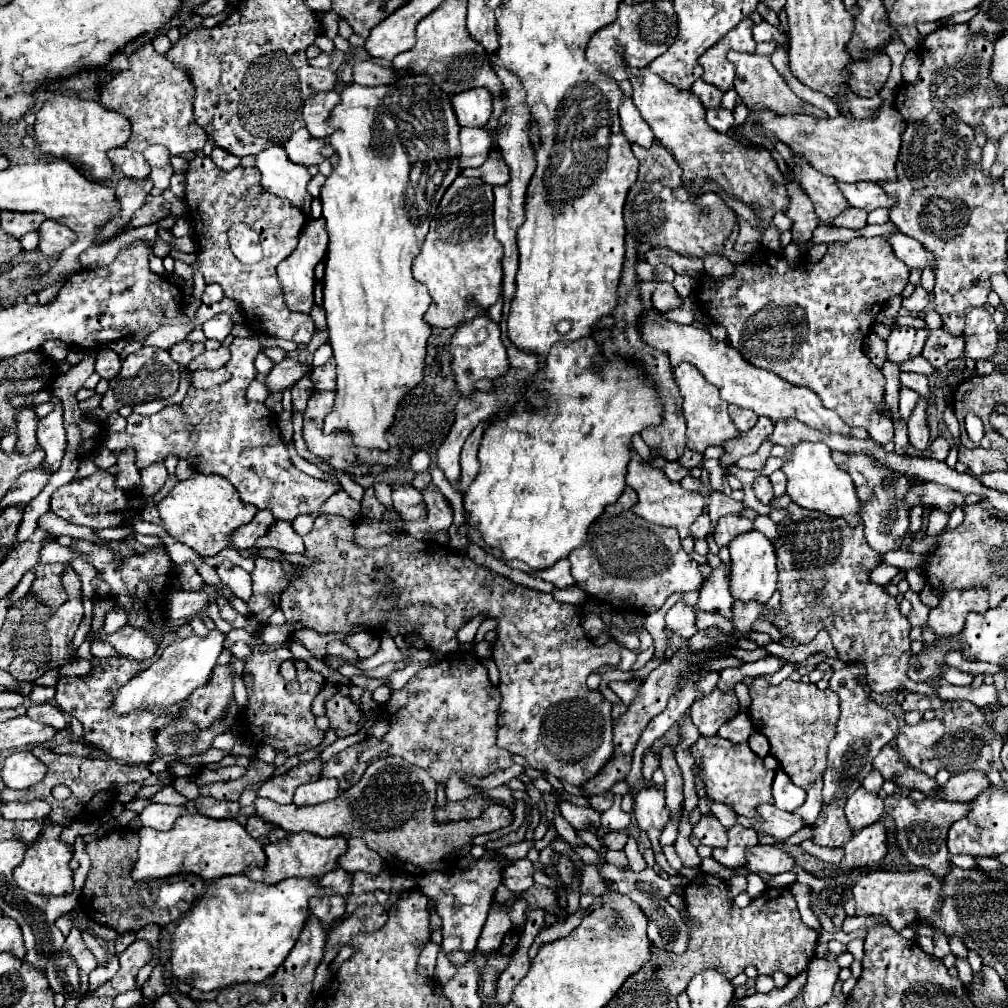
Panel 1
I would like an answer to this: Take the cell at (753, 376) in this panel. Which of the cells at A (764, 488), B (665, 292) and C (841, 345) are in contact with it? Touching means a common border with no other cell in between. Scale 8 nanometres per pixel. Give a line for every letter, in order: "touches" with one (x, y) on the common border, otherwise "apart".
A: apart
B: touches (651, 300)
C: touches (788, 382)

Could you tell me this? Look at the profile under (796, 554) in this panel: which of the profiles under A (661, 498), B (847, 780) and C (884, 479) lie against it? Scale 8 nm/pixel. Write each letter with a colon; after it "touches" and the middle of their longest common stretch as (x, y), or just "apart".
A: apart
B: touches (864, 666)
C: touches (867, 542)

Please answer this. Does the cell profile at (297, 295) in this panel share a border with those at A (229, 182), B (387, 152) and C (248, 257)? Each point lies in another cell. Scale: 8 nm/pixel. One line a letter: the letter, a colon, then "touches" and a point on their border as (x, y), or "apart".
A: touches (279, 278)
B: touches (327, 235)
C: apart

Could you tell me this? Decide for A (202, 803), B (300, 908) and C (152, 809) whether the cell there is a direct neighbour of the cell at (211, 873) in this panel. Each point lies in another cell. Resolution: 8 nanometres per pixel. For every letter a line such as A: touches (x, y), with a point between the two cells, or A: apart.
A: touches (214, 817)
B: touches (225, 875)
C: touches (166, 829)

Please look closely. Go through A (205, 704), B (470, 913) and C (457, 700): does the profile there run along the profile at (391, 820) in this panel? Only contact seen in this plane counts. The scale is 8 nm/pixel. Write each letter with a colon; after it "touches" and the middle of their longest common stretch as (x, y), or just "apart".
A: apart
B: touches (436, 870)
C: touches (415, 765)

